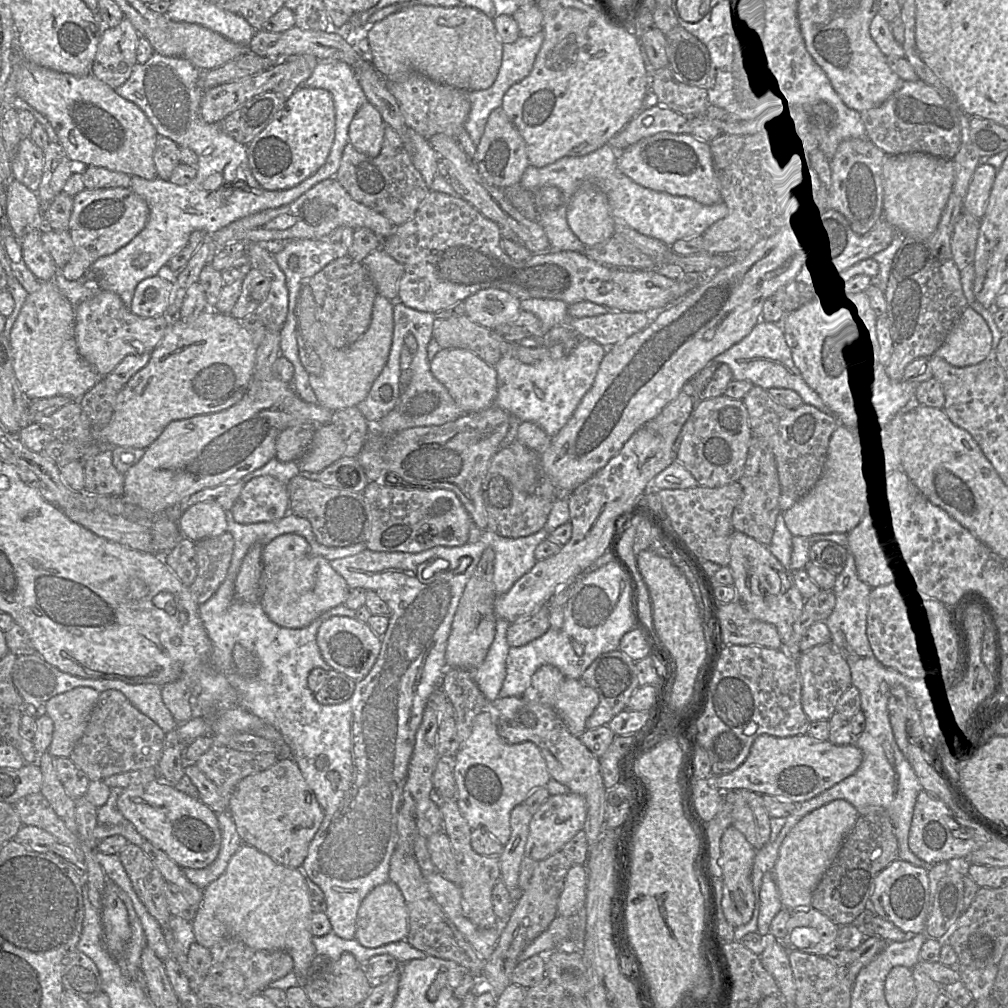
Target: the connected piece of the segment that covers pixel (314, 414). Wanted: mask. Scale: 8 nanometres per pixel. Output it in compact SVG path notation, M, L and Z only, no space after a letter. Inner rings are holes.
M267 330L263 341L257 347L250 385L238 403L220 412L172 421L159 437L144 449L141 459L124 473L124 490L121 496L127 502L150 512L163 512L204 488L241 480L252 471L263 467L270 459L275 458L276 439L286 428L303 423L317 426L331 423L331 410L303 401L292 384L281 381L275 375L275 362L281 356L279 333Z

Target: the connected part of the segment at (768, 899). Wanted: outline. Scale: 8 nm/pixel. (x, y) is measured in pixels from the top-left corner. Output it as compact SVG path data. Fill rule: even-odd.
M766 872L760 887L760 910L758 916L758 932L763 936L769 935L769 927L773 918L782 909L782 903L774 876Z

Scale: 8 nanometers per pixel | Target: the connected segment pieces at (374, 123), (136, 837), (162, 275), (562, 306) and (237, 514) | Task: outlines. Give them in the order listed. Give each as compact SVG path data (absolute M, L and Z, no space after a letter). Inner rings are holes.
M365 102L349 124L349 142L354 148L370 157L379 155L384 137L385 122L378 110Z
M111 788L111 794L107 802L97 809L97 826L94 835L97 840L115 835L121 835L127 839L129 843L142 847L147 841L142 837L134 825L128 821L117 807L117 801L123 788Z
M164 266L157 276L141 281L133 294L131 312L142 318L165 315L173 290L172 277Z
M529 298L520 300L521 310L536 315L541 321L542 334L556 325L575 320L568 314L568 304L561 300Z
M269 475L254 477L245 483L231 508L235 521L241 524L276 521L289 510L287 485Z

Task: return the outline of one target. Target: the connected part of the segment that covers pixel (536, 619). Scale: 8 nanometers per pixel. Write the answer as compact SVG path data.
M544 605L531 616L522 616L507 630L510 647L520 647L541 637L550 628L550 607Z

